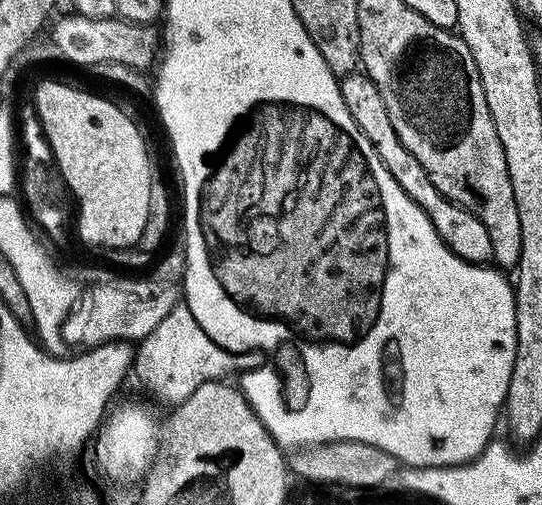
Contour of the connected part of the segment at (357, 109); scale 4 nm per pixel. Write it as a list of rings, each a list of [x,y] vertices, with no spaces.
[[[355,71],[341,78],[340,84],[344,107],[348,107],[348,115],[352,115],[364,139],[372,143],[372,151],[376,151],[380,163],[384,163],[388,175],[392,175],[392,179],[400,183],[400,191],[404,191],[404,195],[408,195],[408,199],[415,201],[424,211],[424,215],[428,215],[432,227],[436,227],[445,245],[457,257],[473,265],[486,265],[493,262],[492,239],[488,239],[488,231],[484,231],[484,223],[480,223],[476,215],[452,203],[444,195],[440,195],[436,187],[432,187],[432,181],[428,179],[428,173],[424,171],[424,167],[420,167],[416,155],[412,155],[412,151],[408,151],[408,147],[400,143],[396,131],[392,131],[392,119],[388,119],[384,99],[380,99],[380,91],[376,91],[376,83],[372,83],[372,79],[366,76],[365,72]]]

